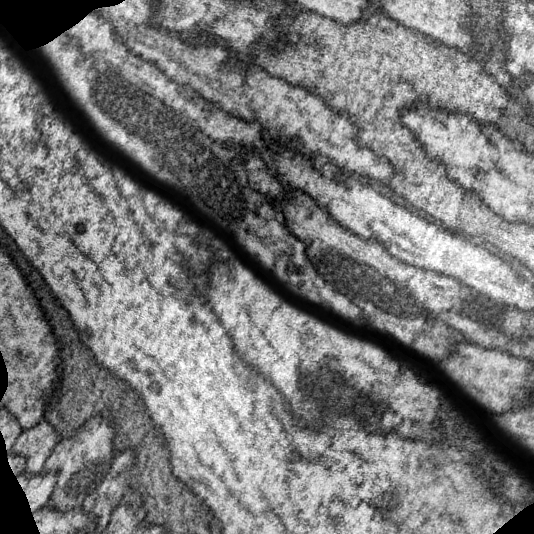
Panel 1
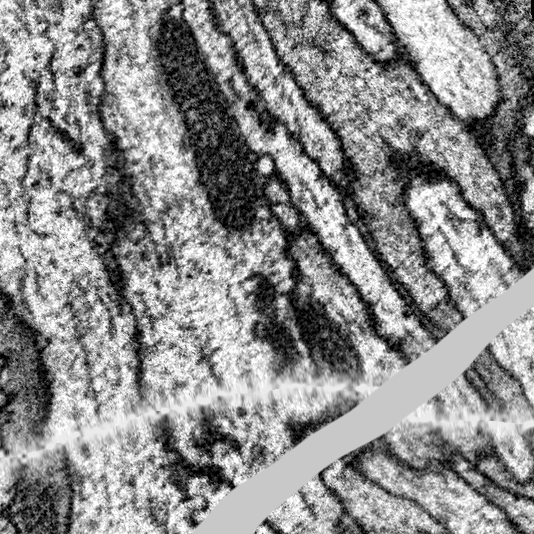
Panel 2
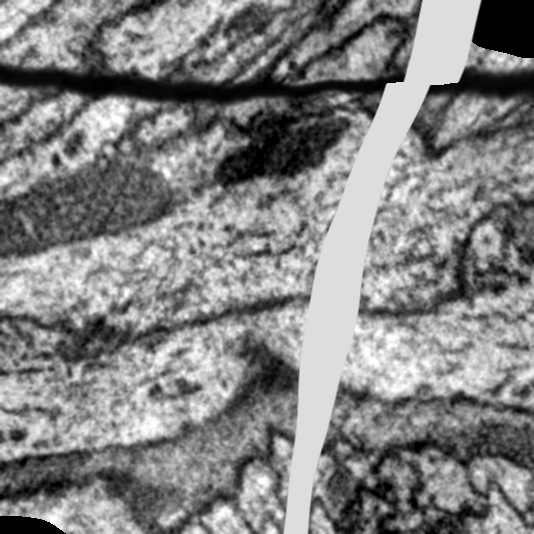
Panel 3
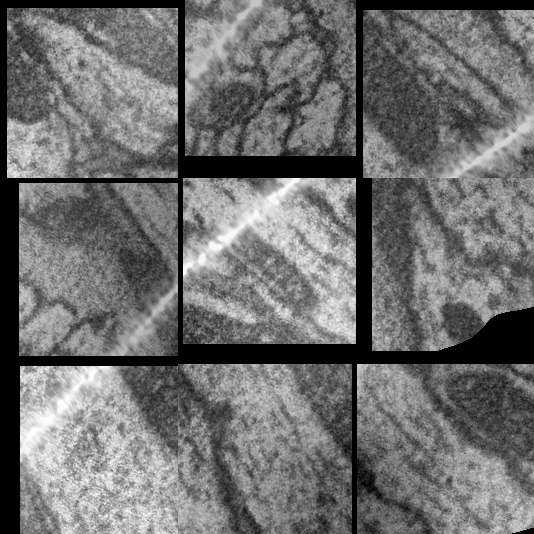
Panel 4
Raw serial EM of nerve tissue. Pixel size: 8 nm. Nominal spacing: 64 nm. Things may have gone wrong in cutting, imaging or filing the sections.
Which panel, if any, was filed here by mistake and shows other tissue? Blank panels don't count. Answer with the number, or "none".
none

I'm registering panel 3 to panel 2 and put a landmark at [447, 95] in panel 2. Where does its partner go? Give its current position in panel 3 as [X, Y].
[49, 5]

